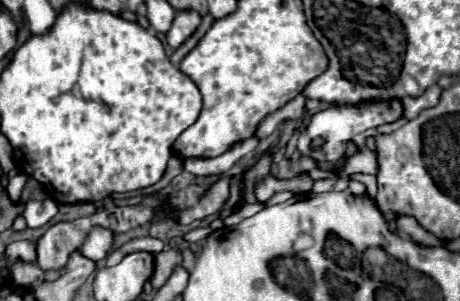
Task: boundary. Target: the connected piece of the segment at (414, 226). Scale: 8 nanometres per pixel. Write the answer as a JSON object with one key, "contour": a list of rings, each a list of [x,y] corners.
{"contour":[[[398,216],[398,218],[396,218],[396,228],[398,228],[400,232],[406,232],[414,242],[418,242],[418,244],[422,244],[422,246],[440,246],[440,244],[444,244],[440,238],[436,238],[436,236],[430,234],[430,232],[426,232],[426,230],[418,224],[418,220],[414,220],[412,216]]]}

